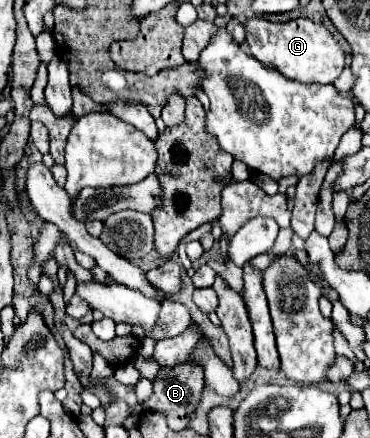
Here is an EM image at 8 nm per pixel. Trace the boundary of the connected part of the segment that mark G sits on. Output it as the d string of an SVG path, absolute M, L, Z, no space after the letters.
M252 17L246 21L246 41L252 55L260 63L274 65L278 73L286 79L298 83L332 83L344 69L344 51L334 41L324 25L310 19L294 19L288 23L272 23L262 17Z

